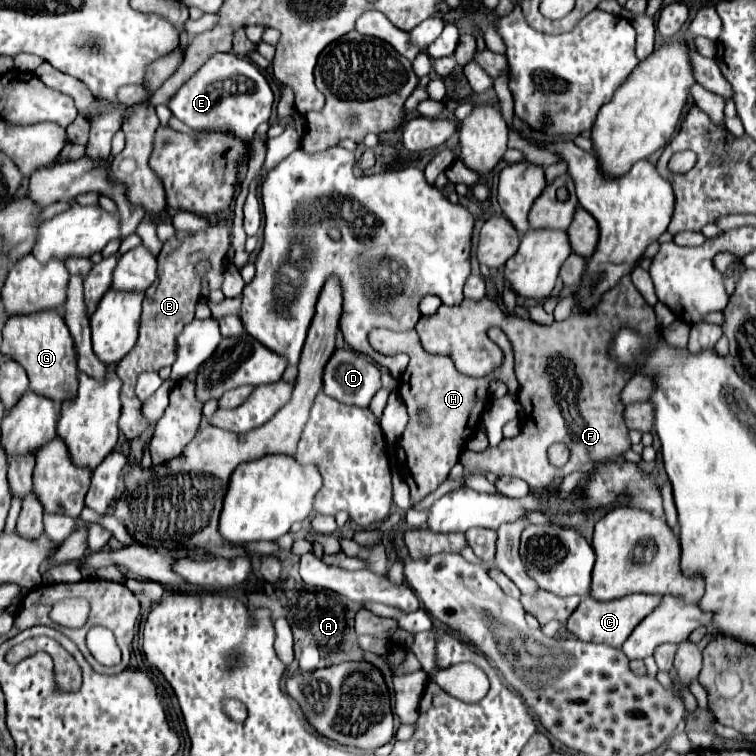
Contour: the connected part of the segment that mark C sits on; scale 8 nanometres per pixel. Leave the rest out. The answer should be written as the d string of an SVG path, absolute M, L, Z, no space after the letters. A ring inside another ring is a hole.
M631 594L619 600L611 602L597 602L593 598L583 598L577 610L571 614L567 620L567 628L573 630L579 638L587 638L587 642L597 642L597 644L609 644L613 648L621 648L627 636L633 632L633 628L661 602L659 596L649 596L649 594Z

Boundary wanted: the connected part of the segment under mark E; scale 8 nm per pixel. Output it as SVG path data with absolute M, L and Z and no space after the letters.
M221 52L209 56L209 60L171 96L169 110L173 112L173 118L169 120L169 126L191 134L193 130L227 130L249 142L255 130L261 134L269 130L269 124L261 122L269 120L273 112L273 100L275 98L265 76L251 60L239 58L233 52Z

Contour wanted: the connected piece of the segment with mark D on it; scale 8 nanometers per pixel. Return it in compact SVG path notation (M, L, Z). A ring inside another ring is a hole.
M337 350L325 366L323 392L343 404L367 408L379 388L377 364L353 350Z

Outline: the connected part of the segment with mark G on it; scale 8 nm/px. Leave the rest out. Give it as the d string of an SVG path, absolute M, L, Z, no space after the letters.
M57 310L11 316L3 326L1 352L25 368L33 392L45 394L53 398L53 402L65 402L65 398L77 394L77 354L65 320Z

